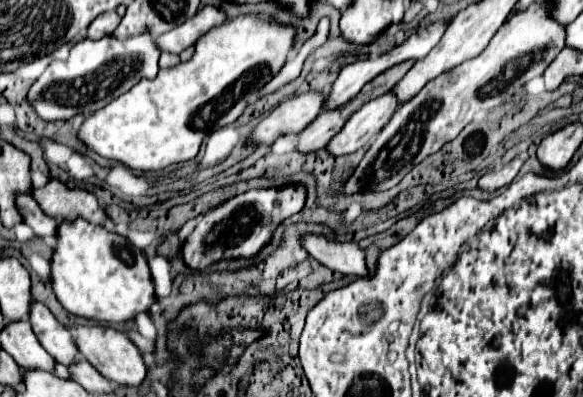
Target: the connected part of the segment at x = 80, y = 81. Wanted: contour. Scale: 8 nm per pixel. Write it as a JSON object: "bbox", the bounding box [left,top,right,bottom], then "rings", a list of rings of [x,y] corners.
{"bbox":[29,31,161,121],"rings":[[[147,31],[127,39],[109,35],[101,37],[99,41],[77,41],[65,61],[53,61],[47,71],[35,81],[35,85],[29,89],[29,101],[33,103],[37,115],[45,121],[69,119],[89,109],[97,111],[119,95],[127,93],[133,85],[139,83],[139,79],[155,79],[159,69],[159,55],[161,53],[155,45],[155,35]]]}

